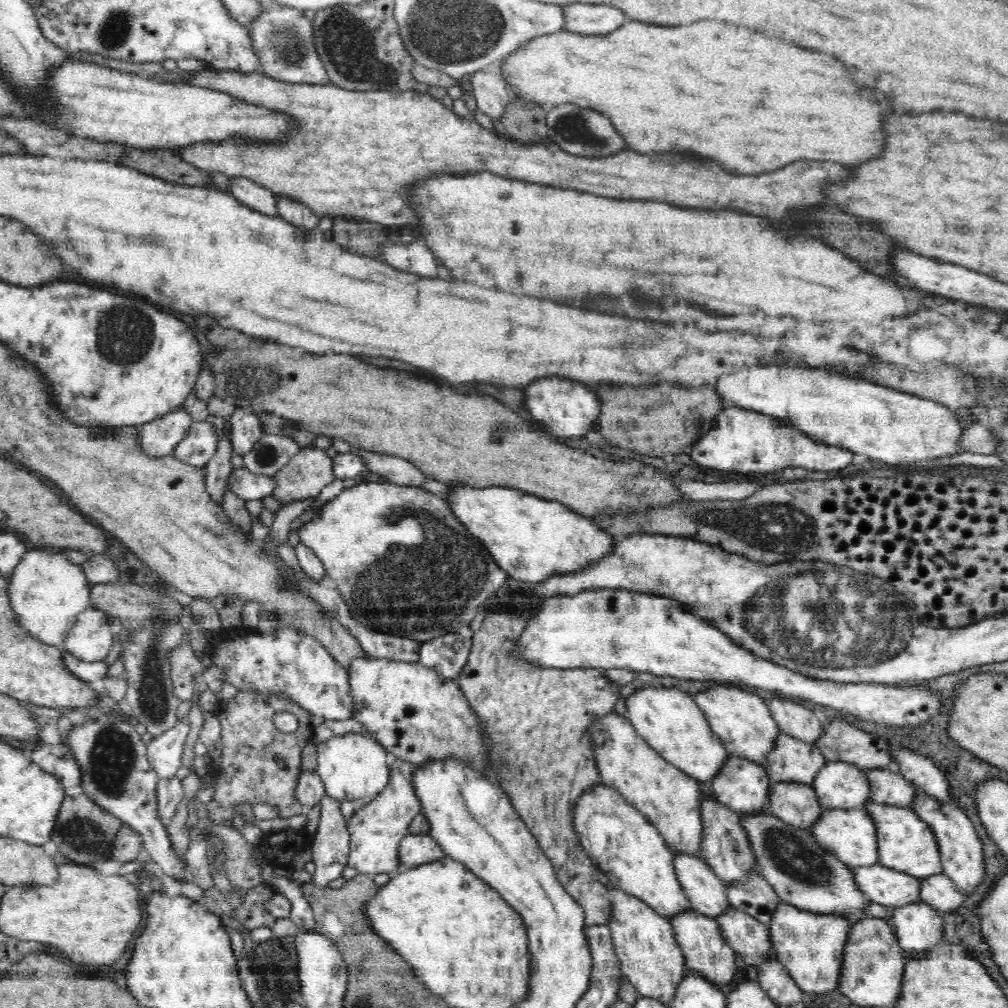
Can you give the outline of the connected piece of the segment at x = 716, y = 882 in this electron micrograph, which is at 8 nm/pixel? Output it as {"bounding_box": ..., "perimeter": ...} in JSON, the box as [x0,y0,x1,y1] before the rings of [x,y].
{"bounding_box":[673,853,730,919],"perimeter":[[[678,853],[673,863],[678,883],[692,910],[715,919],[730,907],[728,886],[703,858]]]}

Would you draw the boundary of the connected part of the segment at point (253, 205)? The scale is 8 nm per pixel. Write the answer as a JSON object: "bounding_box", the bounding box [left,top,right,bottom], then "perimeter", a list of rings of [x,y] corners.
{"bounding_box":[229,177,277,216],"perimeter":[[[229,177],[229,191],[242,204],[258,212],[274,216],[277,202],[272,190],[259,185],[246,177]]]}

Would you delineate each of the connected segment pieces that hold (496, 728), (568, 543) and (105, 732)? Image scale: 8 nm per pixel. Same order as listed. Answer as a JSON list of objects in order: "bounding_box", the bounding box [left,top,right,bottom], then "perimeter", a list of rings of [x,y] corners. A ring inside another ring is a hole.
[{"bounding_box":[458,608,620,927],"perimeter":[[[495,608],[485,616],[480,629],[472,636],[468,662],[458,676],[459,687],[490,743],[488,761],[494,766],[498,785],[510,797],[514,811],[525,822],[543,853],[550,859],[558,883],[584,909],[586,927],[607,924],[611,917],[607,883],[599,882],[599,870],[584,852],[573,824],[576,801],[601,784],[589,730],[598,718],[614,712],[614,704],[620,697],[618,684],[608,680],[603,675],[603,669],[542,668],[517,658],[513,646],[533,615],[510,613],[498,612]]]},{"bounding_box":[446,486,614,584],"perimeter":[[[449,486],[446,499],[455,517],[488,549],[510,578],[524,584],[581,571],[610,554],[614,546],[612,536],[590,522],[592,519],[570,512],[571,509],[564,508],[560,502],[530,496],[512,487]]]},{"bounding_box":[67,716,190,882],"perimeter":[[[124,716],[110,717],[109,722],[88,719],[83,725],[72,727],[67,733],[67,743],[81,766],[81,787],[88,798],[139,832],[144,856],[155,862],[166,876],[176,882],[190,881],[185,861],[174,853],[168,831],[159,820],[156,786],[160,778],[148,761],[147,743],[142,742],[142,735],[142,730]]]}]

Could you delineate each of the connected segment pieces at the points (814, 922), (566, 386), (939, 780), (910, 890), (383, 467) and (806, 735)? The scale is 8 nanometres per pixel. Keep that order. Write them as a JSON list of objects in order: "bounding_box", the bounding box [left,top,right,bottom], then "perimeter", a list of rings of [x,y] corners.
[{"bounding_box":[769,902,851,994],"perimeter":[[[780,902],[772,913],[769,929],[774,955],[804,992],[826,994],[842,982],[843,950],[851,931],[846,917],[812,913]]]},{"bounding_box":[524,378,600,436],"perimeter":[[[540,378],[524,390],[524,404],[532,418],[548,424],[550,432],[558,436],[582,436],[592,430],[592,422],[600,412],[600,402],[594,392],[572,380]]]},{"bounding_box":[892,748,955,804],"perimeter":[[[892,748],[892,759],[898,765],[904,779],[910,782],[916,790],[947,804],[955,804],[951,800],[948,781],[940,768],[920,754],[912,754],[908,748]]]},{"bounding_box":[851,862,921,907],"perimeter":[[[879,862],[872,866],[851,867],[854,883],[868,900],[886,907],[921,902],[918,877],[888,868]]]},{"bounding_box":[354,449,426,487],"perimeter":[[[357,449],[354,451],[357,451],[357,454],[367,464],[367,470],[386,476],[387,482],[409,487],[420,487],[420,484],[426,482],[426,476],[407,460],[386,455],[380,456],[380,454],[374,454],[368,450]]]},{"bounding_box":[766,695,823,745],"perimeter":[[[769,695],[766,703],[780,732],[809,744],[815,745],[818,742],[823,727],[812,711],[782,696]]]}]

